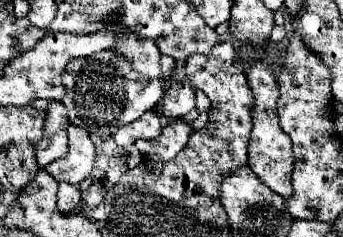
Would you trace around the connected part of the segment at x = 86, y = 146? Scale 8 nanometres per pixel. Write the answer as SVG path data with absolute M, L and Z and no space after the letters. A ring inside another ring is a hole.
M69 125L67 137L69 137L69 155L61 161L49 163L45 167L45 171L57 183L79 185L83 179L89 177L91 167L95 163L95 145L91 143L87 131L83 131L75 125Z

